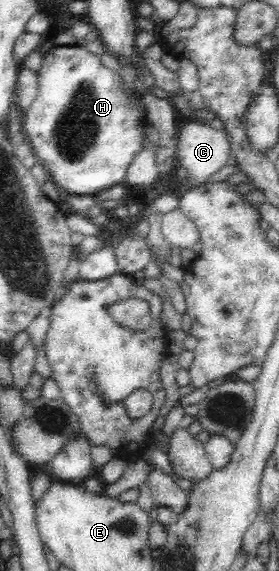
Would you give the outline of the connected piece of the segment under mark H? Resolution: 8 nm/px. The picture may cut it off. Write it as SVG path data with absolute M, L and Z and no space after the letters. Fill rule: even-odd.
M54 45L47 53L42 56L42 66L38 70L38 92L37 97L33 99L33 103L29 106L29 109L23 115L23 135L25 140L32 147L32 153L36 159L36 162L41 164L44 170L49 171L51 179L57 185L57 187L64 194L77 194L77 195L94 195L98 191L107 189L123 183L125 174L129 171L129 165L133 163L135 154L142 148L144 142L145 131L142 129L142 123L145 121L144 103L141 98L139 101L132 101L134 97L122 87L121 76L117 71L111 70L104 66L98 55L95 55L91 51L87 51L83 46L57 46Z

